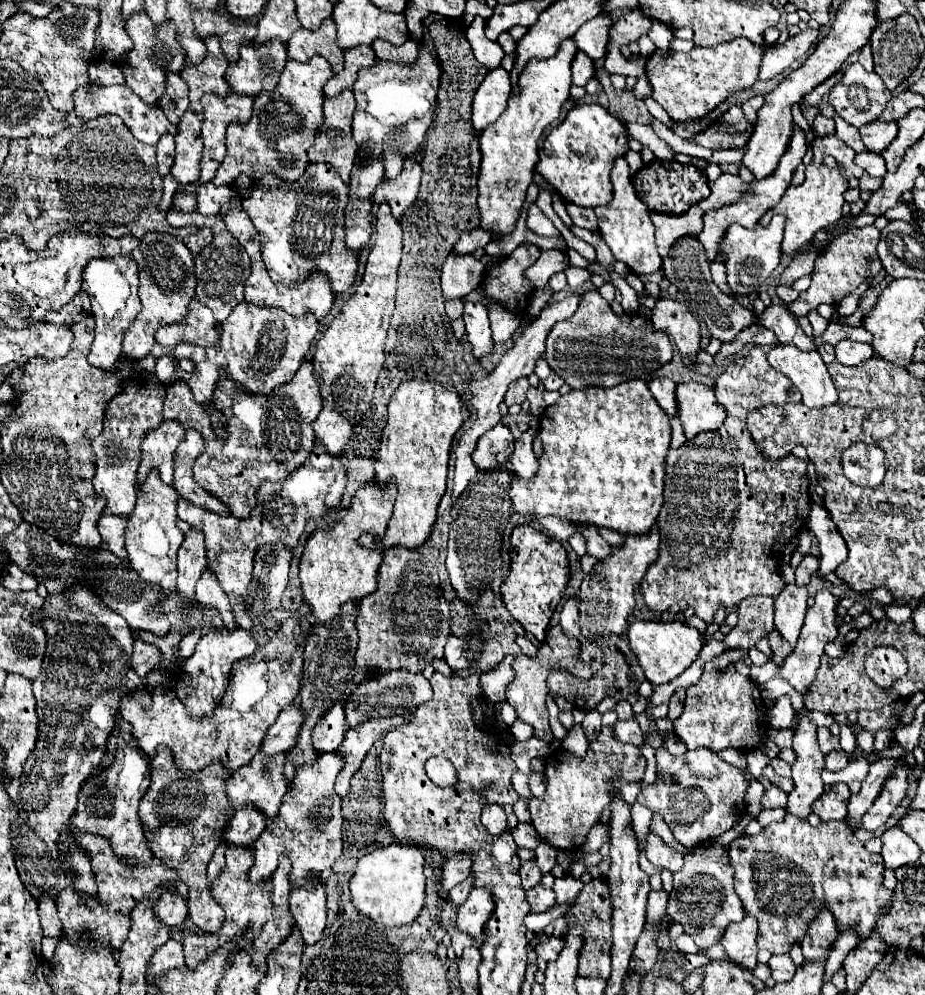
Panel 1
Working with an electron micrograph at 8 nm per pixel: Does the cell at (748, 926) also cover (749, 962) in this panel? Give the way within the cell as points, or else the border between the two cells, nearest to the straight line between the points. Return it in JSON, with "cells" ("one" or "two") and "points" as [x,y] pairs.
{"cells":"one","points":[[753,957]]}

